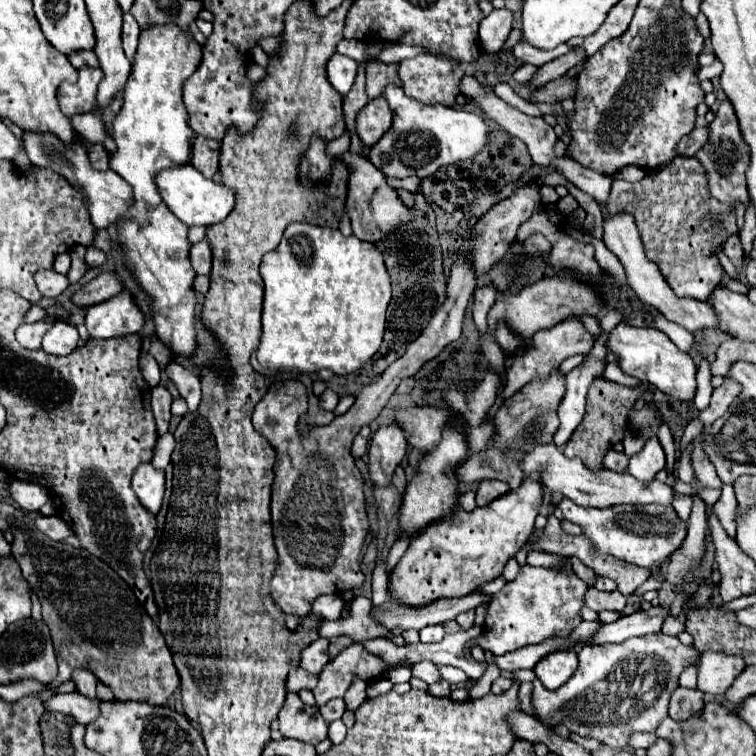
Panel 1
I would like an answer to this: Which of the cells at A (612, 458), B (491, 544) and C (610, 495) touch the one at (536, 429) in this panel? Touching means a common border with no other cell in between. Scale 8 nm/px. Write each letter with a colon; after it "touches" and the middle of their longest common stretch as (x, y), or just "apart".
A: apart
B: touches (519, 486)
C: touches (529, 452)

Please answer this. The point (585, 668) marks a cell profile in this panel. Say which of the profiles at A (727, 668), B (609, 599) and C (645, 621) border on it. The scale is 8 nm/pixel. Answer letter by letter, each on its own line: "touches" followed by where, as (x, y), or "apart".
A: touches (698, 660)
B: apart
C: touches (622, 641)

